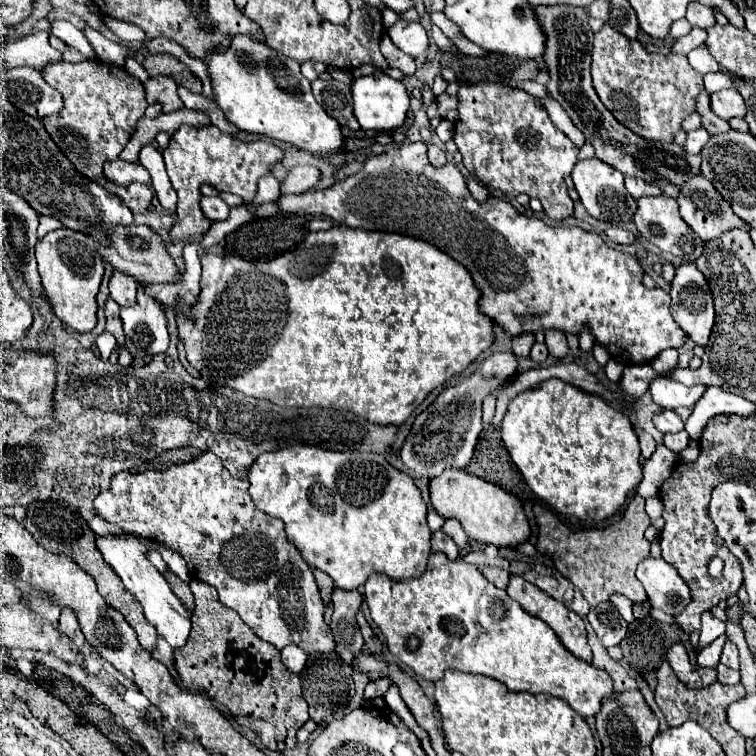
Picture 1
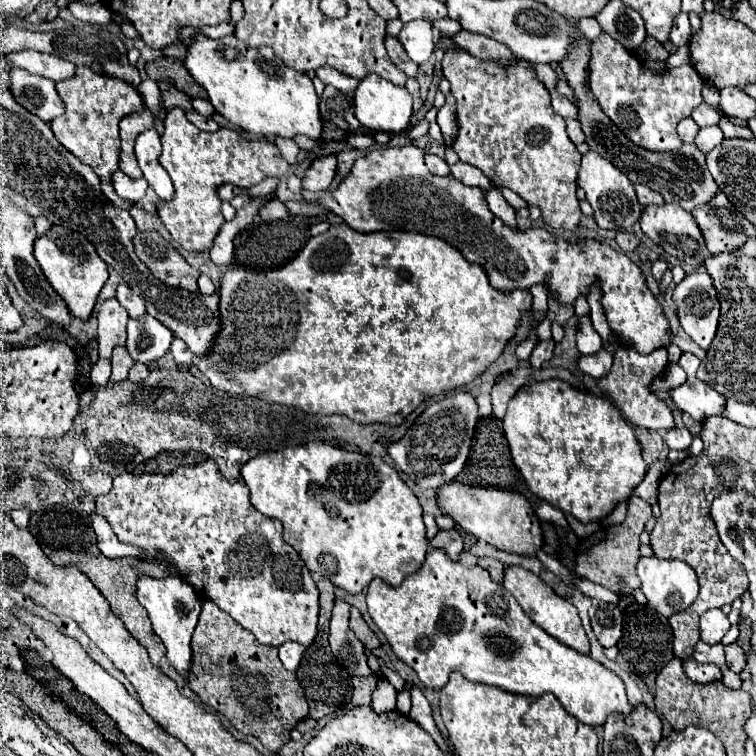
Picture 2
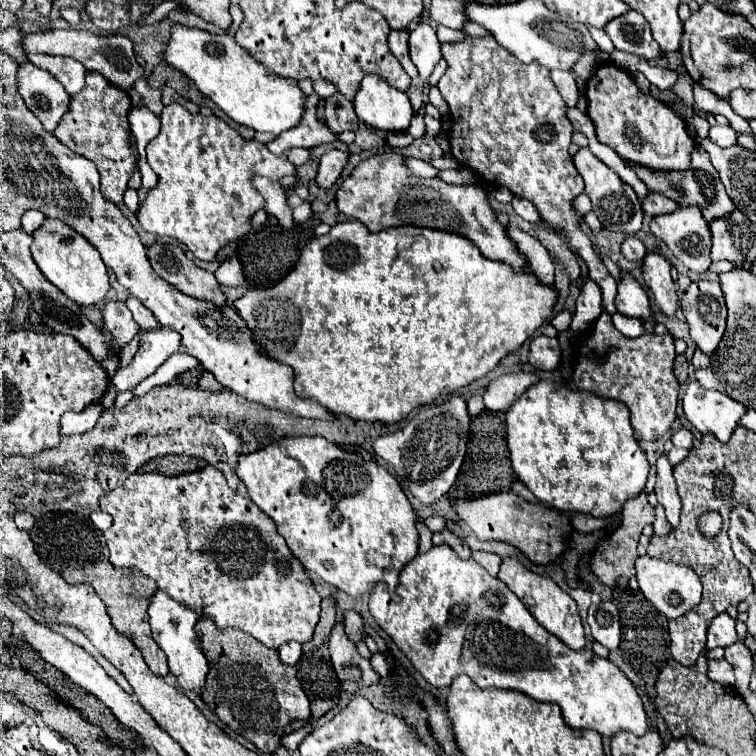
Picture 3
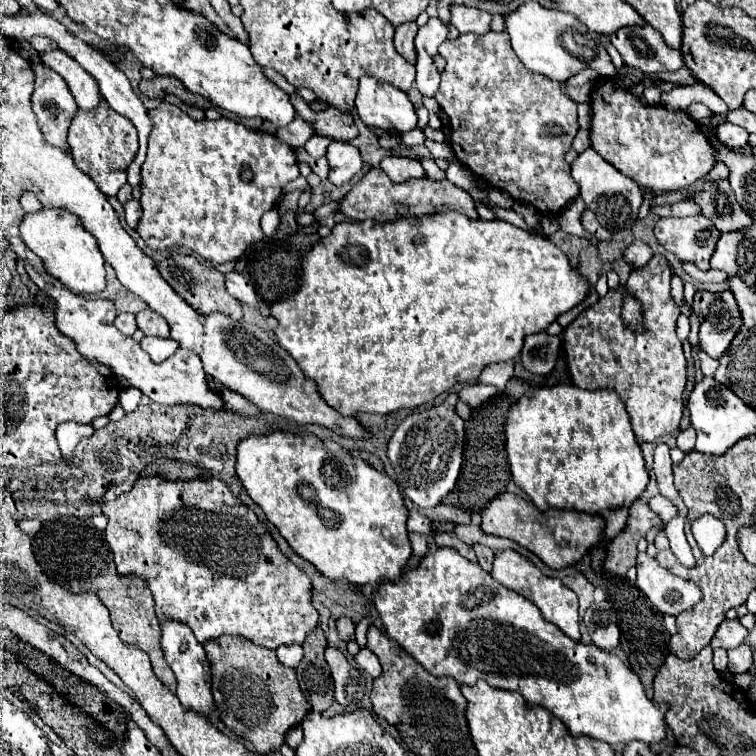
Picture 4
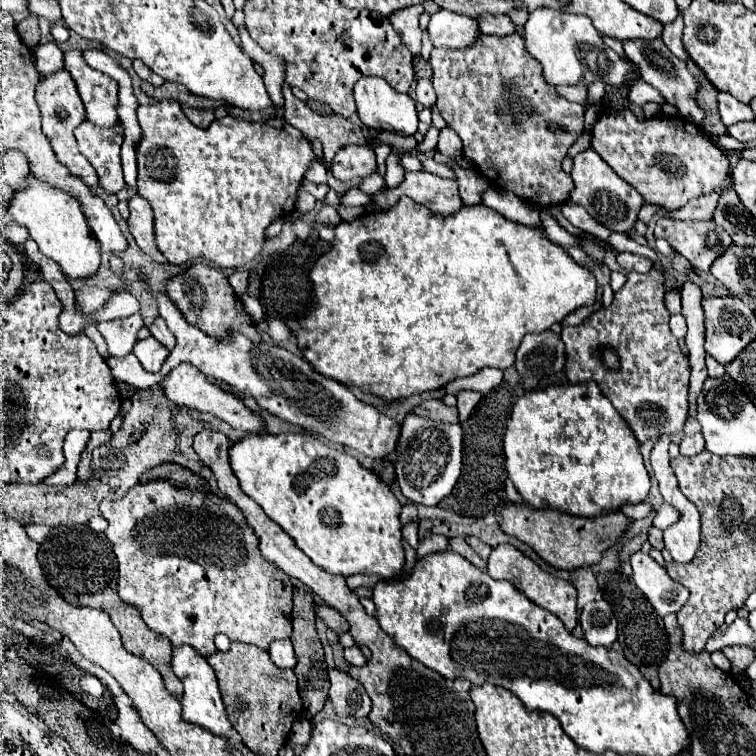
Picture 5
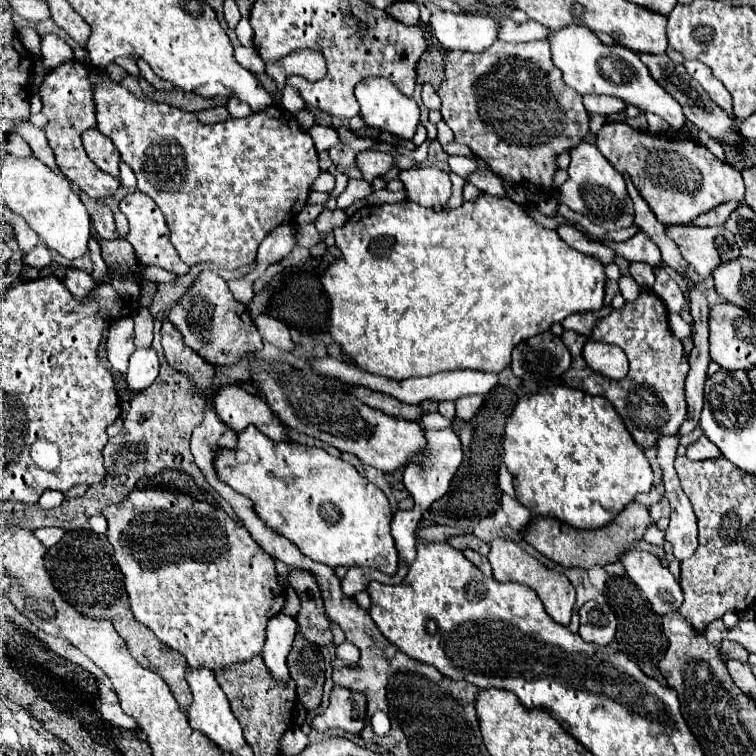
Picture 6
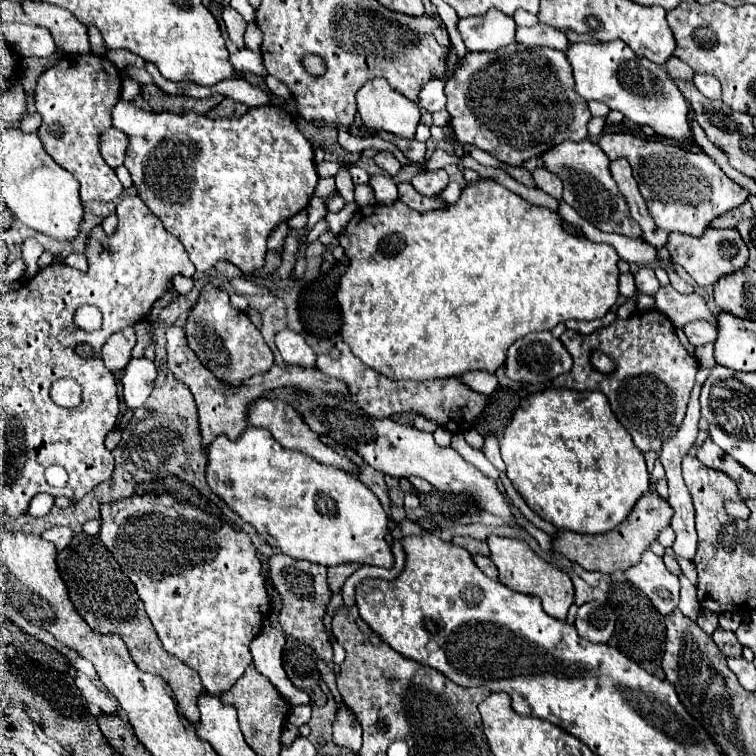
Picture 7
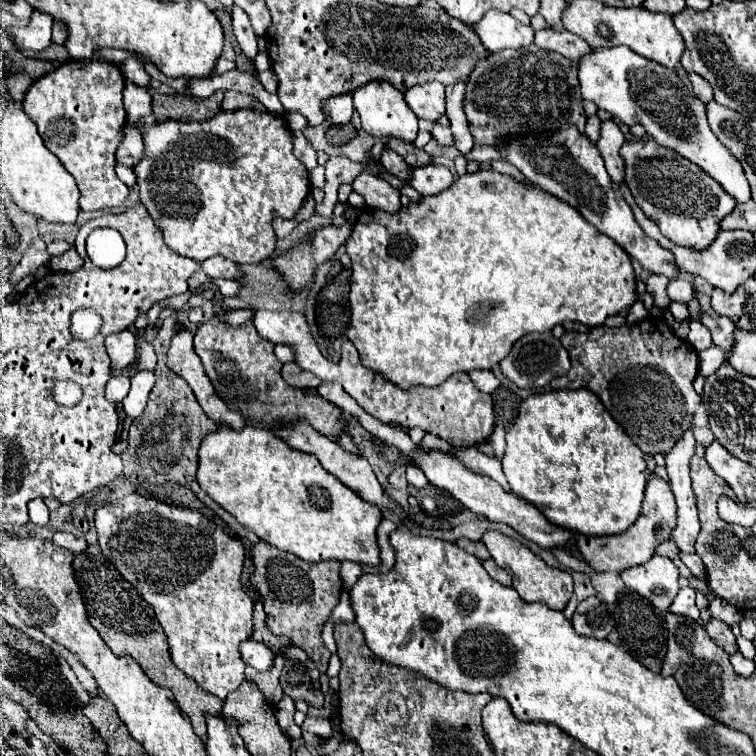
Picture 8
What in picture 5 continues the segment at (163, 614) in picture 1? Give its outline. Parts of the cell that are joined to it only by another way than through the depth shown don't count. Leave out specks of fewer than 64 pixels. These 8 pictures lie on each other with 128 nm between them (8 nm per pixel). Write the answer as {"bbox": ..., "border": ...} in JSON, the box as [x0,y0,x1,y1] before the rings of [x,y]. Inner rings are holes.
{"bbox":[172,644,230,736],"border":[[[182,644],[182,646],[172,646],[172,670],[174,674],[182,680],[184,684],[184,694],[182,694],[182,718],[186,722],[198,724],[218,736],[222,736],[222,730],[230,730],[224,702],[220,698],[218,690],[218,680],[214,676],[214,670],[206,662],[204,656],[200,656],[192,646]]]}

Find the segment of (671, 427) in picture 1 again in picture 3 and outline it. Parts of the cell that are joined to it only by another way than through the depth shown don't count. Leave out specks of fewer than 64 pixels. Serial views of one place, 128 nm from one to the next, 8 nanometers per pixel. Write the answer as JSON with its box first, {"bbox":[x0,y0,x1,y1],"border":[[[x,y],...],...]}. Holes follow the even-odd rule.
{"bbox":[572,312,678,440],"border":[[[602,312],[590,336],[580,338],[580,358],[574,366],[572,380],[580,390],[624,402],[630,410],[630,422],[636,436],[644,440],[656,440],[668,432],[676,420],[678,380],[672,368],[674,358],[674,338],[670,332],[664,336],[648,334],[632,340],[622,336],[612,326],[612,318]],[[600,358],[604,358],[604,362],[600,362]]]}

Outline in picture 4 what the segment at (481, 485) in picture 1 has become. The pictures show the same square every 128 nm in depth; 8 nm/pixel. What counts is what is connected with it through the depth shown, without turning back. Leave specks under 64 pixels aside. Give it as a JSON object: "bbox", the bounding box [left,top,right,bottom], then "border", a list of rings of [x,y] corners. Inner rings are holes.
{"bbox":[480,494,604,570],"border":[[[500,494],[480,512],[480,530],[492,536],[510,538],[516,544],[528,548],[536,554],[548,568],[560,570],[570,564],[576,564],[602,536],[604,536],[604,520],[592,514],[576,512],[576,510],[538,510],[532,502],[516,496],[516,494]]]}

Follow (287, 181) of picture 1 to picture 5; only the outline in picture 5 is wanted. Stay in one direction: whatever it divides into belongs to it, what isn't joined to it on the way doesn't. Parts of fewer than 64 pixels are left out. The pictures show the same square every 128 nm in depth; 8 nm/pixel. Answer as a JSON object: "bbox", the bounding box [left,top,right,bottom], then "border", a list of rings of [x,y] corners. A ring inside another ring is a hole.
{"bbox":[332,146,376,182],"border":[[[344,146],[336,152],[332,174],[340,182],[348,182],[352,178],[366,178],[376,170],[374,150],[368,146]]]}

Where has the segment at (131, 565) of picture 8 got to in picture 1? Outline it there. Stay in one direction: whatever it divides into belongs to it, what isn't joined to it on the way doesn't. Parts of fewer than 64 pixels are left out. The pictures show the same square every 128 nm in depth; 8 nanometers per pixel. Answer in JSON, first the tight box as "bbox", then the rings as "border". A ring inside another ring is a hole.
{"bbox":[94,452,336,654],"border":[[[204,452],[186,464],[176,464],[162,472],[150,470],[134,474],[122,470],[112,476],[110,488],[96,496],[94,508],[104,520],[120,528],[132,528],[134,532],[140,532],[142,536],[148,536],[150,540],[178,552],[186,560],[192,578],[214,586],[220,602],[236,610],[262,640],[274,644],[278,650],[288,644],[296,644],[306,654],[336,652],[336,642],[332,630],[324,622],[324,604],[310,566],[302,560],[296,546],[288,542],[284,524],[278,518],[254,508],[248,496],[248,480],[234,478],[222,466],[222,460],[216,454]]]}

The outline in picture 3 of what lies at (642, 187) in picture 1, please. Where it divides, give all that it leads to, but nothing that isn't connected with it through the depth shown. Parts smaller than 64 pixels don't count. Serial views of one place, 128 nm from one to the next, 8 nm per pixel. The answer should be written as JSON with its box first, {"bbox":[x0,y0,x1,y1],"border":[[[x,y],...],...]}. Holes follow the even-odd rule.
{"bbox":[642,192,676,216],"border":[[[650,192],[650,194],[644,198],[642,208],[644,208],[644,212],[646,212],[646,214],[656,216],[656,214],[666,214],[666,212],[676,210],[676,204],[674,204],[672,200],[668,200],[666,196],[660,196],[660,194]]]}

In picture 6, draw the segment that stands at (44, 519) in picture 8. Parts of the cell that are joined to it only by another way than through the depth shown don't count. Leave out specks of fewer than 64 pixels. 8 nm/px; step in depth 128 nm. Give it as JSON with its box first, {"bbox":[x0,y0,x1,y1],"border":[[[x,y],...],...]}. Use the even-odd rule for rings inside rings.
{"bbox":[38,490,64,508],"border":[[[46,490],[46,492],[40,496],[40,500],[38,500],[38,502],[40,502],[42,506],[46,506],[46,508],[48,508],[48,506],[50,506],[50,508],[54,508],[54,506],[58,506],[62,500],[64,500],[64,492]]]}

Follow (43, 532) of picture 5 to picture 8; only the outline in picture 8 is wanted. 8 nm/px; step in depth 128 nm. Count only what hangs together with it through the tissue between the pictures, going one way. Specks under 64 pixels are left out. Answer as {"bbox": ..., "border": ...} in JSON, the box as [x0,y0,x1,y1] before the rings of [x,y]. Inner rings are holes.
{"bbox":[52,532,86,554],"border":[[[54,532],[52,536],[52,542],[58,544],[58,546],[64,546],[66,550],[70,550],[72,554],[80,554],[86,550],[86,540],[80,536],[74,536],[70,532]]]}

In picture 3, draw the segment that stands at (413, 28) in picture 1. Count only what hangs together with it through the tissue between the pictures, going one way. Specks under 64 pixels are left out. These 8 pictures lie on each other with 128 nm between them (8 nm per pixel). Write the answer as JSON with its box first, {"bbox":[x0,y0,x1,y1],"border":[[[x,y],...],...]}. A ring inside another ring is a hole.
{"bbox":[408,22,440,80],"border":[[[420,22],[410,32],[408,44],[410,44],[410,58],[416,64],[420,76],[426,80],[432,74],[436,62],[440,60],[440,42],[436,38],[436,30],[430,24]]]}

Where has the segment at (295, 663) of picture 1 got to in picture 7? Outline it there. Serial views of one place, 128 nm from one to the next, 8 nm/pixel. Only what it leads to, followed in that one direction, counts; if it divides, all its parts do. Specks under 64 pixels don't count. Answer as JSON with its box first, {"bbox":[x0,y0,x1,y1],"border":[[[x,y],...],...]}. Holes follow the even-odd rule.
{"bbox":[250,616,310,706],"border":[[[278,616],[270,618],[270,626],[262,630],[250,644],[256,670],[260,670],[288,700],[290,706],[310,704],[310,696],[304,690],[298,690],[286,676],[282,668],[282,648],[286,642],[286,632],[278,622]]]}

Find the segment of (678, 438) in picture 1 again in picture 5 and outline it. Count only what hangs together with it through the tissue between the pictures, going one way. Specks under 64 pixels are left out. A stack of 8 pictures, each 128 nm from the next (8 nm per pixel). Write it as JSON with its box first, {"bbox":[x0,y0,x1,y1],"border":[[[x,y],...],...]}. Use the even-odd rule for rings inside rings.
{"bbox":[678,432,704,456],"border":[[[692,432],[692,434],[686,434],[678,446],[682,456],[694,456],[696,452],[704,450],[704,438],[700,432]]]}

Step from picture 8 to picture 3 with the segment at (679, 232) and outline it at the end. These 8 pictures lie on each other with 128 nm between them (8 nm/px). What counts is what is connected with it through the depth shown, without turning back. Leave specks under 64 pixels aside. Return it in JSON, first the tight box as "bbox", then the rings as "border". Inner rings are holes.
{"bbox":[586,62,696,170],"border":[[[604,62],[598,66],[586,86],[588,116],[596,126],[598,140],[610,146],[626,160],[634,160],[654,170],[684,170],[688,168],[690,152],[696,146],[690,138],[686,124],[664,102],[646,96],[628,72]]]}

